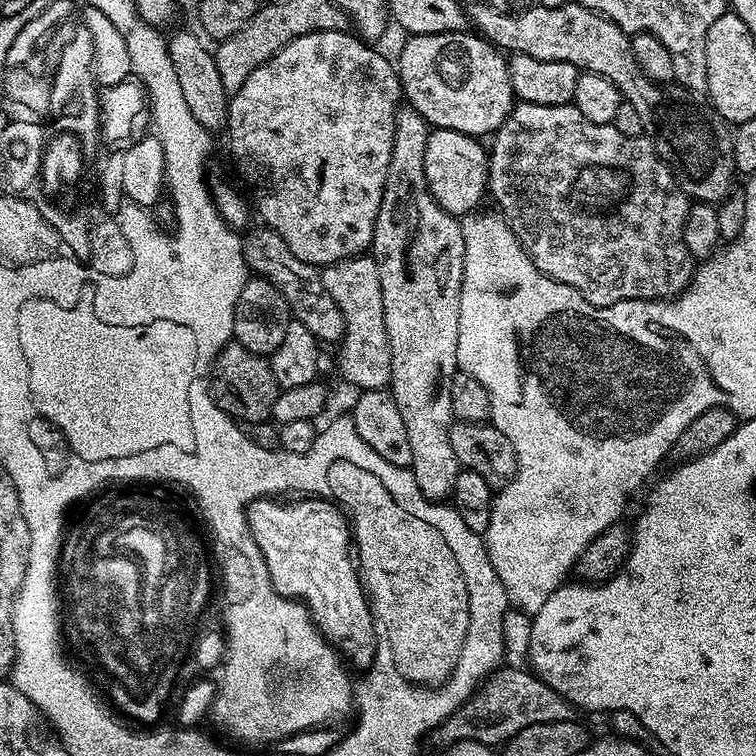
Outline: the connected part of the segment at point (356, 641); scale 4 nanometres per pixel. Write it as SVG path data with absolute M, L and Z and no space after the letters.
M261 498L252 500L248 503L248 507L244 509L244 517L248 523L250 534L254 538L254 542L258 546L258 550L262 554L262 558L266 562L266 570L270 574L270 582L274 582L274 590L278 590L278 594L285 596L287 600L299 600L303 602L308 611L312 614L312 620L316 623L316 629L324 635L324 639L332 645L333 648L339 650L346 657L347 663L353 669L361 668L367 670L372 666L372 660L376 657L376 622L372 618L372 606L370 597L364 590L364 585L360 578L357 565L354 563L354 540L350 535L350 524L346 519L345 513L331 499L328 498L292 498L289 504L283 504L280 498Z

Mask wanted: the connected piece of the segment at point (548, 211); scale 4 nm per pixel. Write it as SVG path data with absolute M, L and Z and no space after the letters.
M516 102L513 103L506 122L502 122L502 126L494 133L491 140L492 148L490 144L488 152L488 192L496 199L495 207L506 217L518 242L531 256L534 266L538 266L540 272L578 290L578 294L582 294L582 298L586 298L586 302L590 302L596 308L614 306L623 300L667 300L679 296L688 289L694 271L694 257L686 250L684 241L684 227L690 198L680 189L668 165L661 160L647 136L622 134L622 130L618 130L615 123L590 122L590 118L586 118L582 110L578 110L573 103L562 106L538 106Z

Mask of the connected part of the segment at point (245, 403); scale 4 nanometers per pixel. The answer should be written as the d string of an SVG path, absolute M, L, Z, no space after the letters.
M229 342L224 349L217 354L216 361L210 369L210 391L212 401L233 420L241 425L272 420L274 402L279 398L282 391L276 383L272 373L272 365L267 359L242 345Z

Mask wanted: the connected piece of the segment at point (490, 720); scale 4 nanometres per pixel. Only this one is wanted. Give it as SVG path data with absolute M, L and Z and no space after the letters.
M502 666L480 685L472 697L454 715L448 716L443 723L432 729L428 742L432 747L441 749L441 751L451 748L462 740L500 746L514 734L524 730L526 726L573 720L575 716L575 705L542 682L534 672Z

